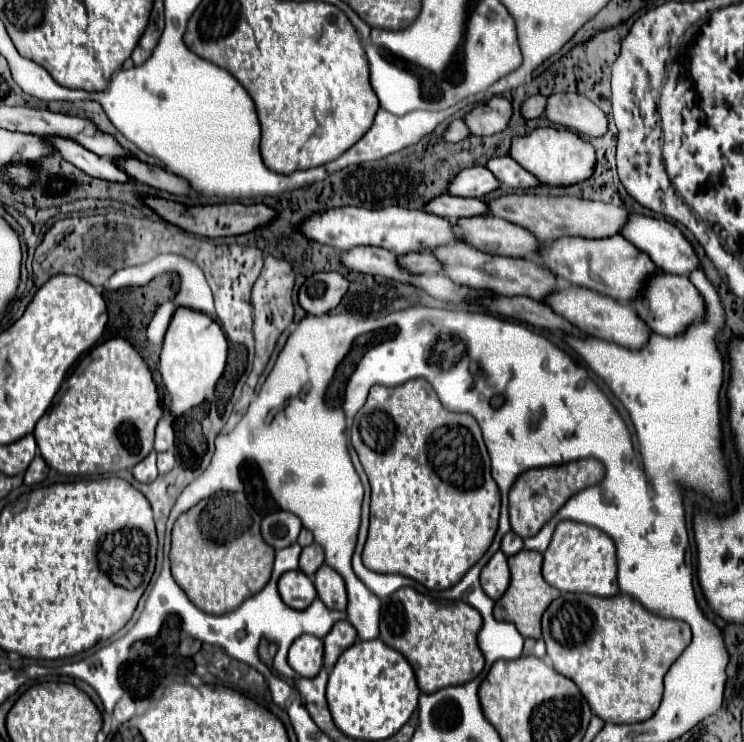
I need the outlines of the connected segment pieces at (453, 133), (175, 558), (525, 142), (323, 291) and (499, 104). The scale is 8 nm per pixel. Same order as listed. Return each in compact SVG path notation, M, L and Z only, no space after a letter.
M462 118L452 120L448 130L444 132L444 140L450 140L450 142L460 142L460 140L464 140L468 136L470 136L470 128L466 126L466 122Z
M216 492L176 520L170 548L172 576L200 610L226 614L266 586L274 550L260 534L260 520L244 492Z
M538 128L528 136L514 138L510 156L528 172L532 172L540 182L550 186L572 186L584 182L592 176L596 166L596 152L590 142L582 140L572 130L556 130L556 128Z
M318 272L302 284L298 302L308 314L326 314L342 302L348 288L350 282L340 272Z
M494 96L486 104L478 104L472 112L464 116L464 120L468 120L474 136L490 136L508 128L512 112L512 104L506 98Z

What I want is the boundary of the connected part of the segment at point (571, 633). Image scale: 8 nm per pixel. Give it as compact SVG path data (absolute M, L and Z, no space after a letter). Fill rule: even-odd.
M562 592L542 616L542 638L554 668L574 680L596 716L604 722L632 724L658 710L664 674L690 644L692 634L686 622L660 618L628 594L598 598Z

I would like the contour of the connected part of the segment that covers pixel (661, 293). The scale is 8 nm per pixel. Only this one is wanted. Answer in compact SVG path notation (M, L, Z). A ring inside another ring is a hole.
M666 272L656 274L654 280L646 284L644 292L636 298L634 308L640 314L640 318L650 328L654 328L656 334L668 336L668 338L684 334L692 324L700 324L706 318L704 298L696 290L696 286L686 276L676 276L676 274L666 274Z

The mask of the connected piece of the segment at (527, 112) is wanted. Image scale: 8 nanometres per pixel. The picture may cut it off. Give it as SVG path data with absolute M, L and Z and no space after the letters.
M530 96L522 104L522 116L528 116L528 118L540 118L544 110L546 110L546 96Z

